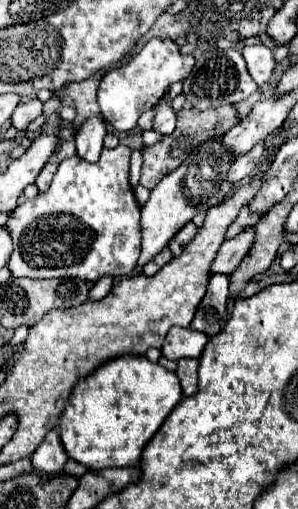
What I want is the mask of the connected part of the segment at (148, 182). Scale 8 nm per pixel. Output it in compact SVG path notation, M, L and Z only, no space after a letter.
M184 105L178 111L178 125L176 131L170 135L164 135L158 143L144 147L142 155L144 155L144 167L142 167L142 177L140 183L146 189L154 189L158 185L158 181L166 175L172 173L174 169L178 169L182 165L182 161L186 161L186 157L190 155L190 151L194 151L196 147L200 147L204 141L214 139L214 137L222 137L226 135L226 131L230 131L236 123L240 123L240 115L236 111L234 105L222 105L222 107L214 107L208 111L198 111L192 105Z

